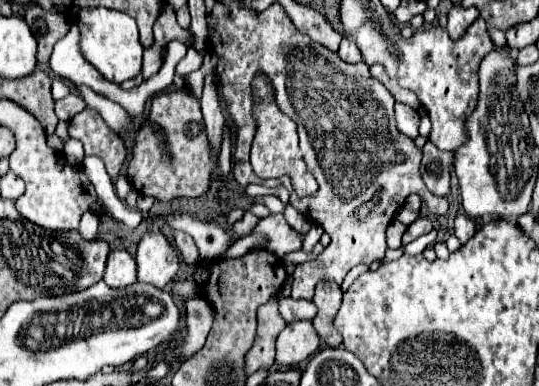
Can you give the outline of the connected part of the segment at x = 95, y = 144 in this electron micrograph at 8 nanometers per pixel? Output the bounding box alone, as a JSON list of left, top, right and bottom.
[67,107,127,181]

